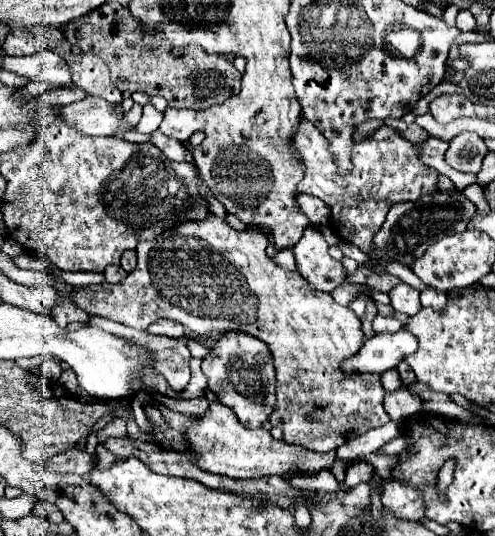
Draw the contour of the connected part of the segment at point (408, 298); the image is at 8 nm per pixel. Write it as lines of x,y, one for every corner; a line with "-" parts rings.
398,283
390,293
390,299
392,299
392,307
400,313
406,313
406,315
414,315
420,311
420,291
406,285
406,283

